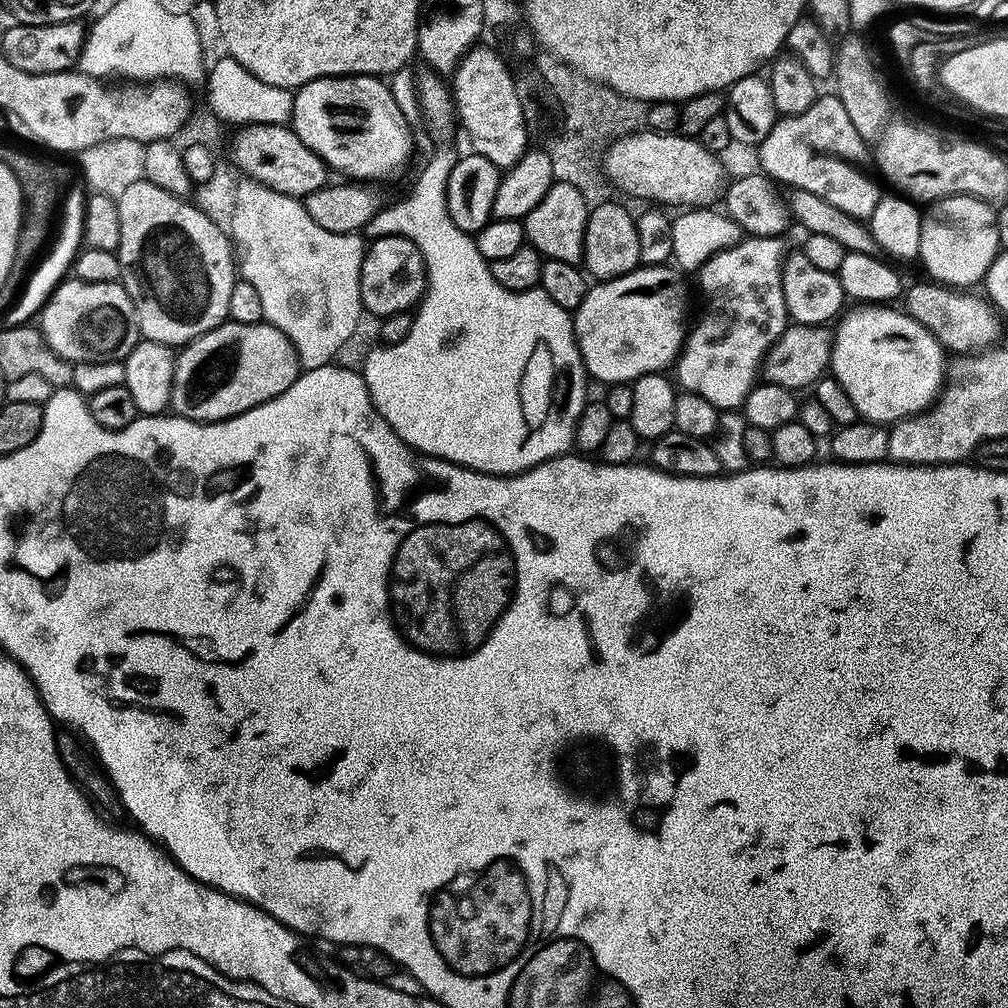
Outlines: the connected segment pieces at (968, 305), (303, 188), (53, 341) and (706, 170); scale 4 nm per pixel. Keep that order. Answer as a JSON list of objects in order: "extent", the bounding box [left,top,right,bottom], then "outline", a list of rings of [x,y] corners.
[{"extent":[905,280,1000,354],"outline":[[[925,280],[905,291],[905,311],[926,326],[934,334],[938,343],[954,354],[966,354],[991,347],[1000,332],[999,315],[983,297],[964,296],[968,294],[950,289],[945,285]]]},{"extent":[232,123,330,198],"outline":[[[287,123],[246,124],[235,129],[232,160],[249,176],[249,181],[287,196],[305,198],[329,183],[330,169],[317,152],[300,141]]]},{"extent":[38,278,140,364],"outline":[[[65,278],[52,291],[38,313],[38,327],[44,341],[61,360],[76,364],[88,364],[92,360],[123,362],[130,350],[140,343],[140,312],[131,294],[122,285],[114,280],[82,282]]]},{"extent":[604,130,726,209],"outline":[[[641,130],[632,135],[621,136],[619,139],[613,139],[609,143],[608,149],[604,152],[604,168],[608,171],[608,176],[612,179],[612,184],[616,188],[621,188],[628,196],[637,196],[640,200],[657,200],[660,204],[684,204],[685,209],[689,208],[706,208],[715,205],[723,197],[726,191],[726,179],[724,180],[724,168],[720,165],[721,157],[715,152],[706,150],[706,146],[700,144],[699,139],[683,136],[681,134],[665,134],[662,132],[653,132],[651,130]]]}]

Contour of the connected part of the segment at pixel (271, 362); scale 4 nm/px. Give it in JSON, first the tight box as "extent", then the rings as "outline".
{"extent":[170,322,302,424],"outline":[[[261,322],[259,324],[222,323],[214,330],[210,330],[206,334],[199,336],[196,340],[192,340],[188,344],[183,345],[181,352],[184,353],[179,353],[176,356],[176,370],[174,372],[174,382],[172,383],[172,403],[170,408],[175,415],[183,416],[186,420],[194,420],[202,424],[214,424],[218,420],[229,420],[231,416],[237,416],[254,406],[264,404],[267,400],[273,400],[275,396],[287,390],[300,377],[302,371],[300,359],[296,353],[296,347],[290,342],[290,338],[286,338],[286,334],[282,334],[282,330],[278,330],[274,325],[267,322]]]}

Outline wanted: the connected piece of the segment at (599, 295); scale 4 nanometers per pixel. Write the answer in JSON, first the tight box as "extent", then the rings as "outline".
{"extent":[572,264,688,386],"outline":[[[649,264],[647,266],[637,266],[633,272],[627,272],[624,276],[619,276],[613,280],[602,280],[593,283],[589,287],[586,298],[574,310],[572,316],[572,331],[576,333],[576,345],[580,347],[580,356],[584,360],[584,370],[593,381],[601,380],[604,386],[627,385],[629,382],[637,380],[639,376],[646,375],[647,372],[664,372],[679,357],[686,339],[686,324],[684,328],[684,307],[688,304],[688,292],[684,289],[685,277],[681,275],[675,267],[664,264]]]}

